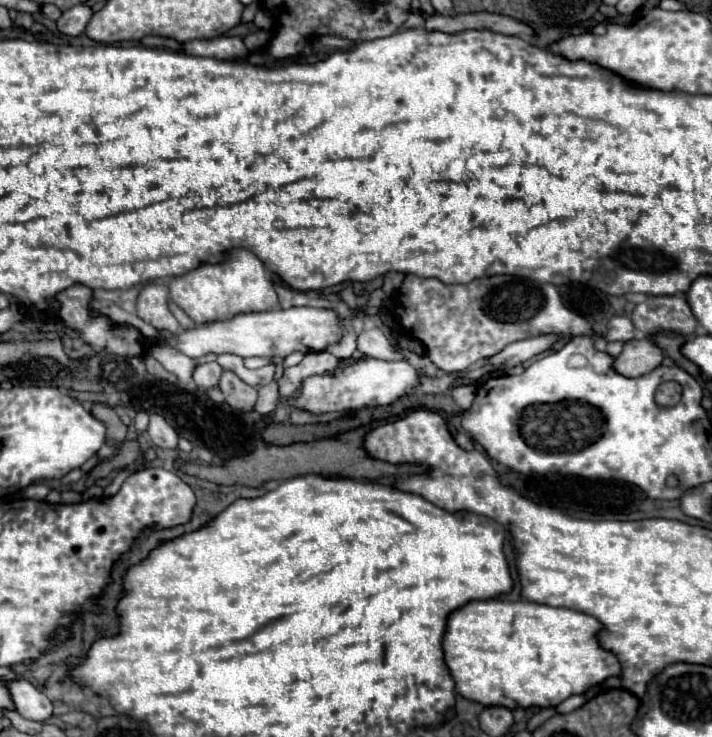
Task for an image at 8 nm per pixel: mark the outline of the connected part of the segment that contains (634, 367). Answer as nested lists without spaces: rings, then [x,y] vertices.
[[[642,338],[642,340],[628,340],[624,344],[624,350],[614,358],[612,368],[618,374],[624,374],[626,378],[638,378],[658,368],[660,362],[662,362],[662,350],[654,346],[648,338]]]

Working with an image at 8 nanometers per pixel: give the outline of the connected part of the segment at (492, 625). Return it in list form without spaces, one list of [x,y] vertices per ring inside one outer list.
[[[472,600],[448,614],[446,632],[442,638],[444,662],[456,684],[456,694],[476,700],[484,706],[530,708],[558,706],[568,696],[584,694],[592,686],[600,686],[606,678],[620,674],[620,662],[612,652],[598,646],[596,634],[602,624],[582,612],[568,608],[552,608],[528,600]]]

